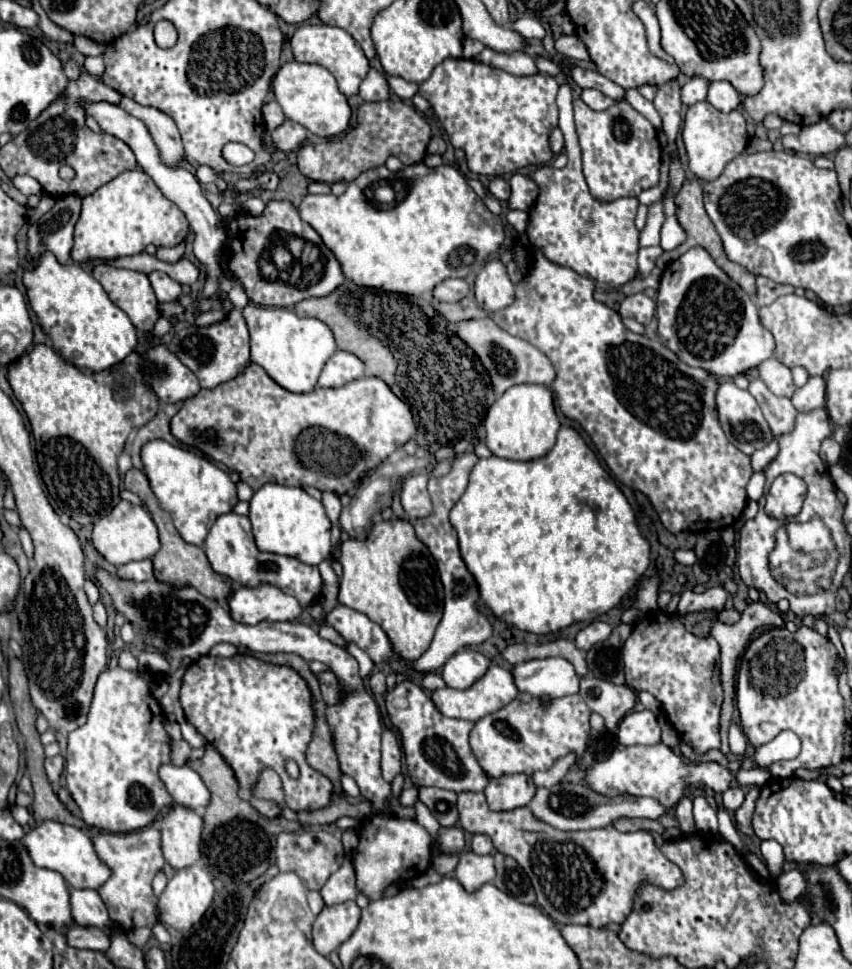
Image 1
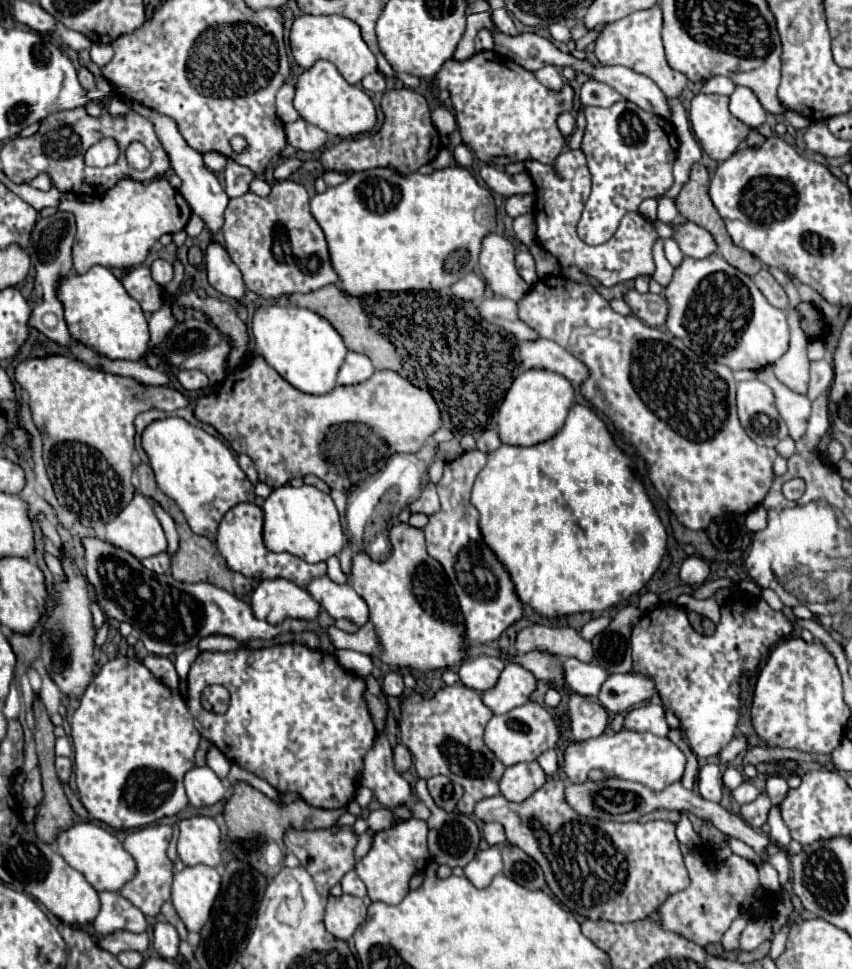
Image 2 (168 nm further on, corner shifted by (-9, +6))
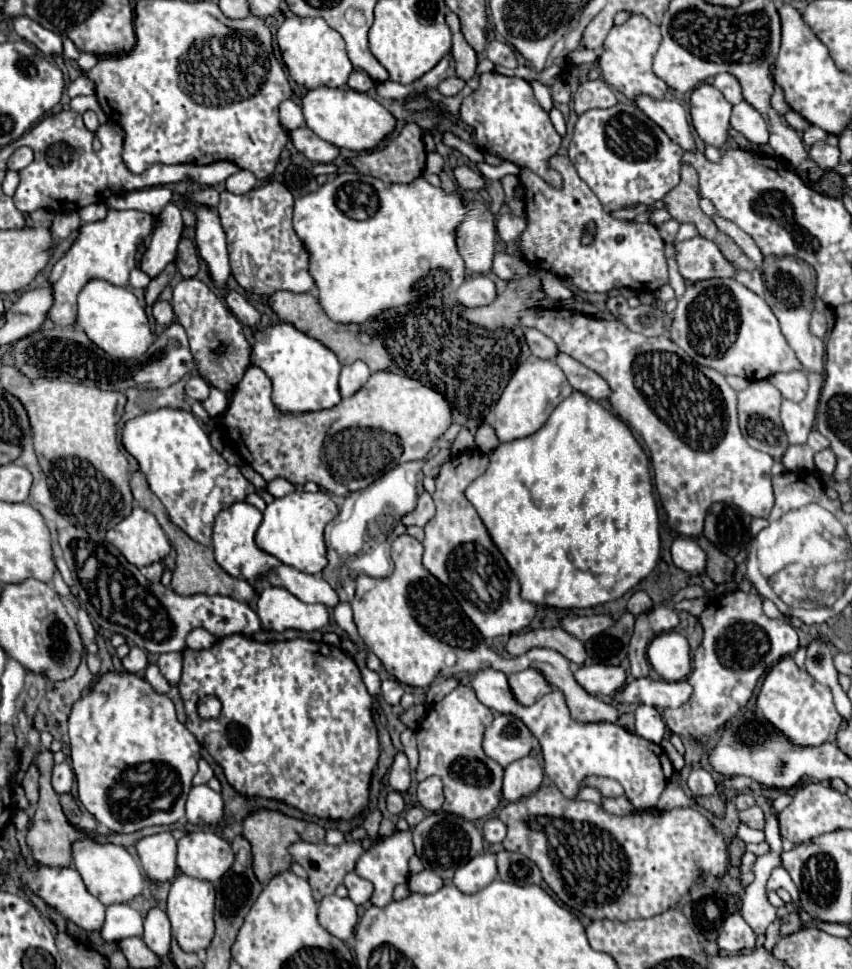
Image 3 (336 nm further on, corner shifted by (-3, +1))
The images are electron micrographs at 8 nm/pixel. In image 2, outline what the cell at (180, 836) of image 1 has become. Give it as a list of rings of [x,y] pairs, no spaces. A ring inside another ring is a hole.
[[[192,817],[178,823],[178,857],[184,865],[212,865],[222,863],[220,849],[220,827],[212,817]]]

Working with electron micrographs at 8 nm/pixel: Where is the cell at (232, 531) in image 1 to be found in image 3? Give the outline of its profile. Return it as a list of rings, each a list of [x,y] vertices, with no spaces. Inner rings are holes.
[[[236,502],[234,506],[230,506],[218,514],[218,518],[214,522],[214,544],[212,544],[214,558],[230,576],[252,582],[252,580],[258,580],[258,578],[266,576],[270,570],[280,566],[278,558],[260,550],[254,542],[254,534],[258,530],[260,522],[262,522],[262,512],[246,502]]]

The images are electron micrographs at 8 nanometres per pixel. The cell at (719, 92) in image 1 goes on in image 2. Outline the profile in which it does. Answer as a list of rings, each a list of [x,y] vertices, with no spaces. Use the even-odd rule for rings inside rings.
[[[736,87],[736,91],[730,95],[730,111],[750,129],[758,129],[766,123],[766,111],[748,87]]]

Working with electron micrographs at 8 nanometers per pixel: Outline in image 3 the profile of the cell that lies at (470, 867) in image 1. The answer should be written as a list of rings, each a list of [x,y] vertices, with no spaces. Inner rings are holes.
[[[480,854],[472,858],[466,866],[460,866],[454,874],[454,884],[464,894],[474,894],[482,888],[486,888],[492,880],[496,880],[496,856],[494,854]]]

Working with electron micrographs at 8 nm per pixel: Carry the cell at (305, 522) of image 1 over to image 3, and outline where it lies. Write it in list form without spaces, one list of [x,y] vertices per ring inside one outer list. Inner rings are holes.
[[[292,492],[288,496],[274,498],[264,510],[264,520],[256,532],[256,544],[260,550],[276,556],[282,564],[306,574],[316,574],[328,564],[324,526],[336,514],[338,508],[326,492]]]

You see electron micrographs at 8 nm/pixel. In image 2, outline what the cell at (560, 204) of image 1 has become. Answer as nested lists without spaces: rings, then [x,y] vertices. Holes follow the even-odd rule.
[[[580,149],[566,151],[558,157],[554,167],[542,165],[538,161],[526,161],[524,167],[534,181],[536,187],[536,227],[538,227],[538,243],[560,261],[560,267],[576,265],[586,275],[600,281],[604,287],[614,287],[616,283],[636,279],[638,275],[654,275],[656,265],[652,257],[652,247],[660,239],[654,225],[644,219],[640,213],[626,213],[620,221],[614,239],[604,245],[590,247],[576,235],[576,223],[580,221],[580,213],[584,209],[586,199],[590,197],[590,171],[586,167],[586,157]]]

